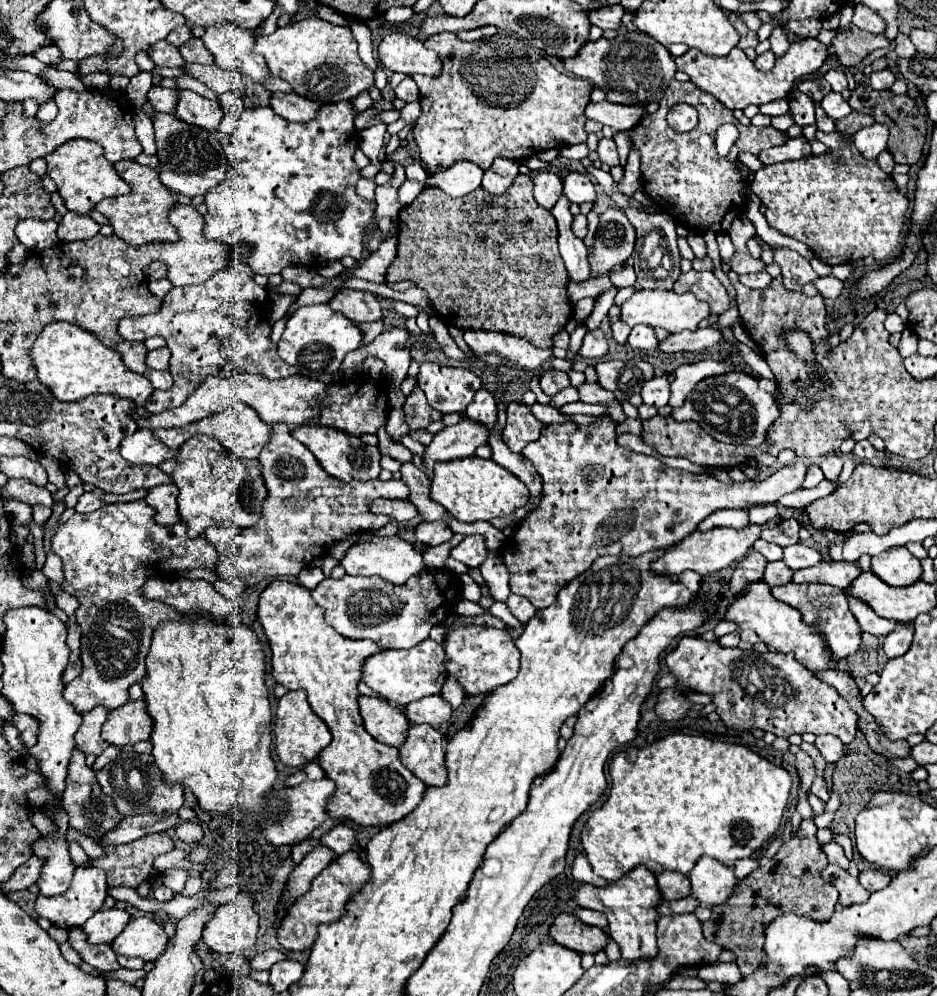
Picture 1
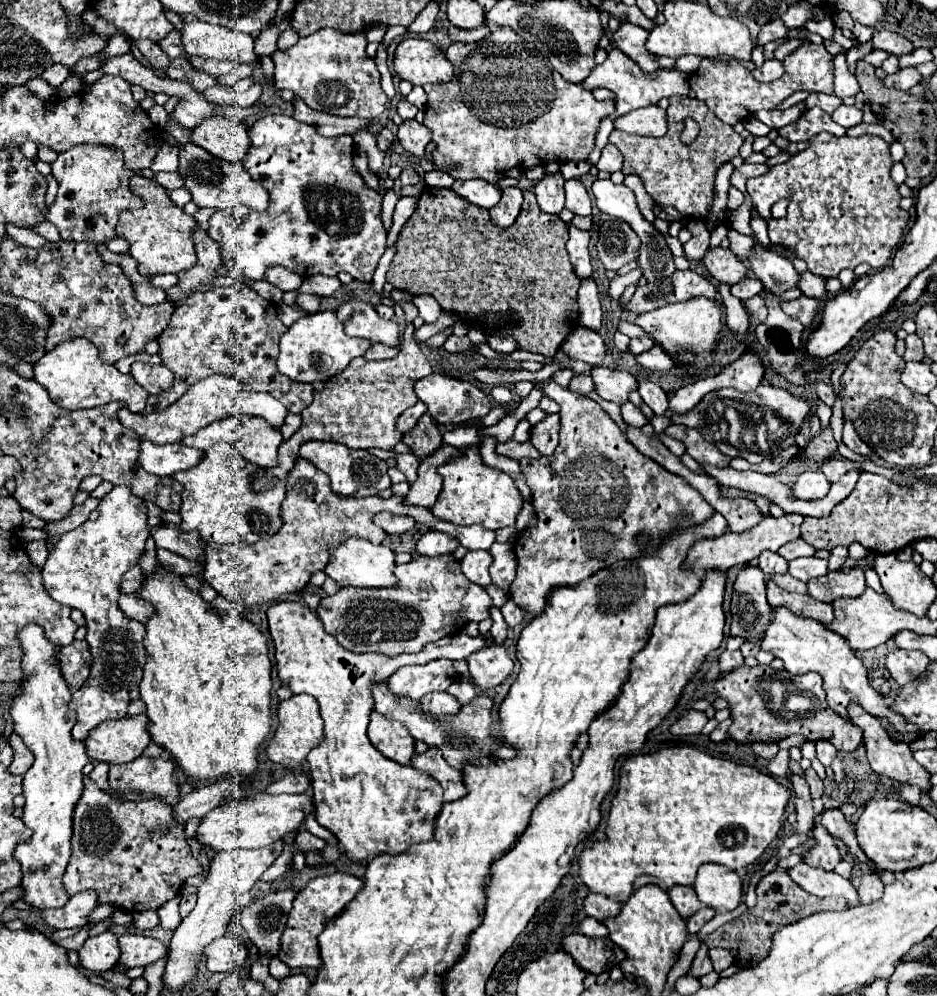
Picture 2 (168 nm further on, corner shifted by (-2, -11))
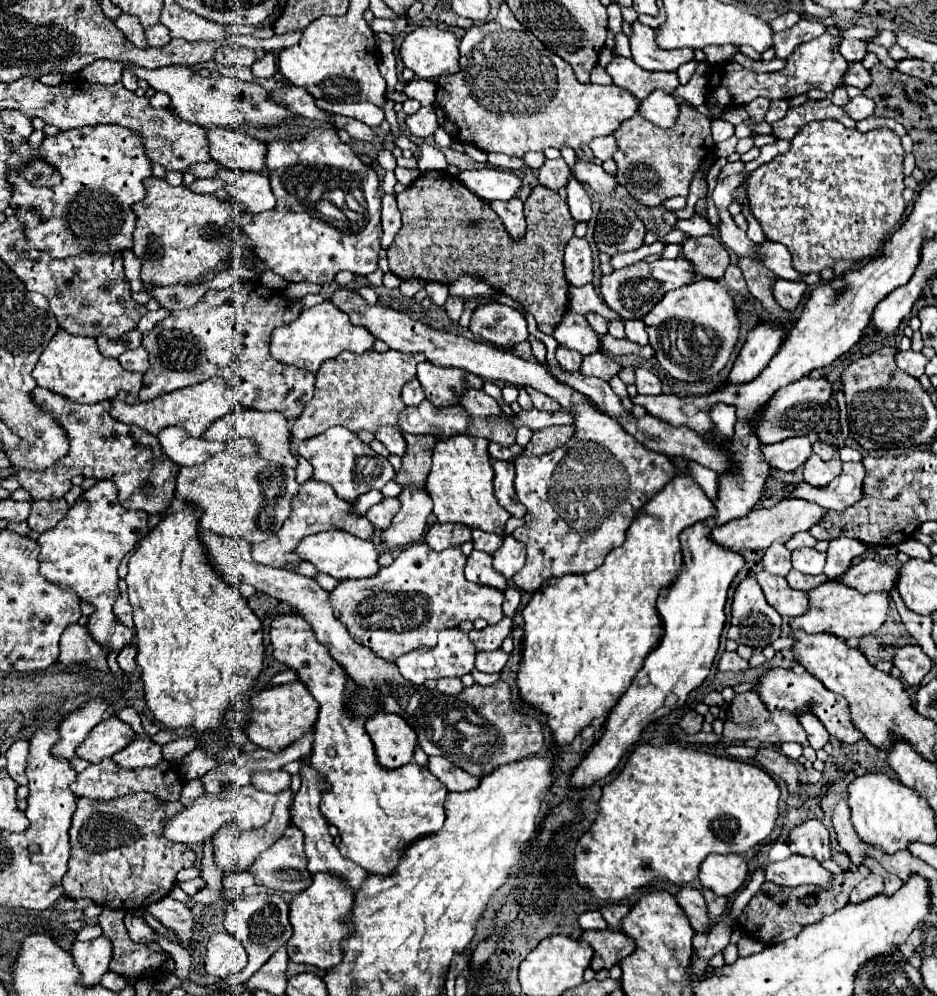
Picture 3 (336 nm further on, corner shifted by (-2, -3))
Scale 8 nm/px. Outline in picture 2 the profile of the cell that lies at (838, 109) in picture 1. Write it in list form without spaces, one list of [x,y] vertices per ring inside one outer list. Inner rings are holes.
[[[839,106],[831,116],[833,116],[833,120],[835,120],[839,126],[843,126],[843,128],[857,126],[857,124],[861,124],[861,120],[863,120],[863,112],[861,112],[859,108],[855,108],[855,106]]]

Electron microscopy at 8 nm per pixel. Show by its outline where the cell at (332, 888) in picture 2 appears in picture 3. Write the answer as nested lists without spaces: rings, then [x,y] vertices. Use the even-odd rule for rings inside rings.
[[[313,874],[313,884],[305,892],[295,894],[289,904],[289,920],[293,924],[293,936],[287,942],[289,958],[299,964],[317,966],[321,970],[327,970],[327,968],[333,968],[335,964],[339,964],[343,960],[341,942],[351,934],[351,924],[345,922],[351,914],[351,908],[353,908],[353,890],[349,890],[341,882],[341,878],[337,878],[333,874]]]

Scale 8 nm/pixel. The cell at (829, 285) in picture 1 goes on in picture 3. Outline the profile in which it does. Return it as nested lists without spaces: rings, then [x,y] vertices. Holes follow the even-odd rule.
[[[763,242],[757,248],[761,264],[765,268],[769,268],[771,272],[775,272],[777,278],[785,278],[785,280],[799,280],[799,272],[793,270],[791,266],[791,254],[783,244],[777,242]]]

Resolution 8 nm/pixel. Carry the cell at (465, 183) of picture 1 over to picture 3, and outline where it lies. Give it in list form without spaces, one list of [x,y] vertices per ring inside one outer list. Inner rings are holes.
[[[481,168],[481,170],[465,170],[459,174],[461,184],[469,188],[473,194],[481,196],[481,200],[511,200],[517,196],[521,188],[521,178],[511,170],[497,168]]]

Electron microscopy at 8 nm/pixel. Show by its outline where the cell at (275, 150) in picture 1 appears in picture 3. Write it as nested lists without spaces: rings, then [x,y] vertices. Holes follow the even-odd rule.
[[[333,128],[313,130],[303,140],[271,142],[267,146],[267,170],[273,194],[277,196],[277,208],[261,214],[243,214],[239,218],[241,230],[255,242],[255,254],[267,264],[269,270],[279,274],[287,282],[313,282],[329,284],[339,270],[353,274],[371,274],[377,270],[377,258],[381,250],[381,192],[375,170],[363,164],[353,150],[343,144]],[[337,192],[343,192],[343,206]],[[337,198],[337,200],[335,200]]]

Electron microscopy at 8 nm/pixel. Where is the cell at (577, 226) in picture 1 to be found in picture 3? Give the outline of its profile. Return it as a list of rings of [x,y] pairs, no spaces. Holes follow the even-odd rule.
[[[573,236],[565,248],[565,278],[571,286],[583,286],[593,280],[593,256],[585,238]]]

